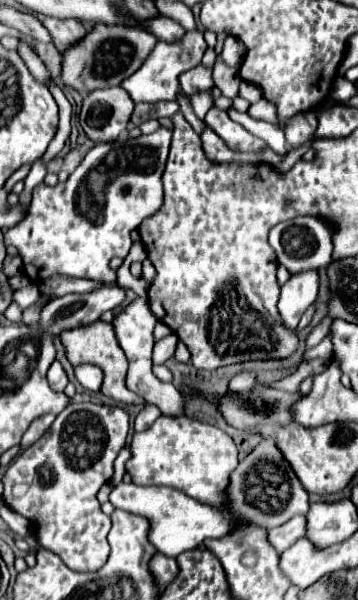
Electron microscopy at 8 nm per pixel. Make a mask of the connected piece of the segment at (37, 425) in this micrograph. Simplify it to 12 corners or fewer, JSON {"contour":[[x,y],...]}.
{"contour":[[55,414],[33,420],[23,434],[21,450],[33,446],[49,430]]}

